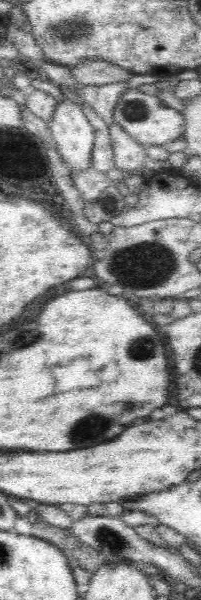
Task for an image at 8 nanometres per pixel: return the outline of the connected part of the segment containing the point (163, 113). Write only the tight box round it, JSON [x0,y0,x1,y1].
[113,83,185,150]

